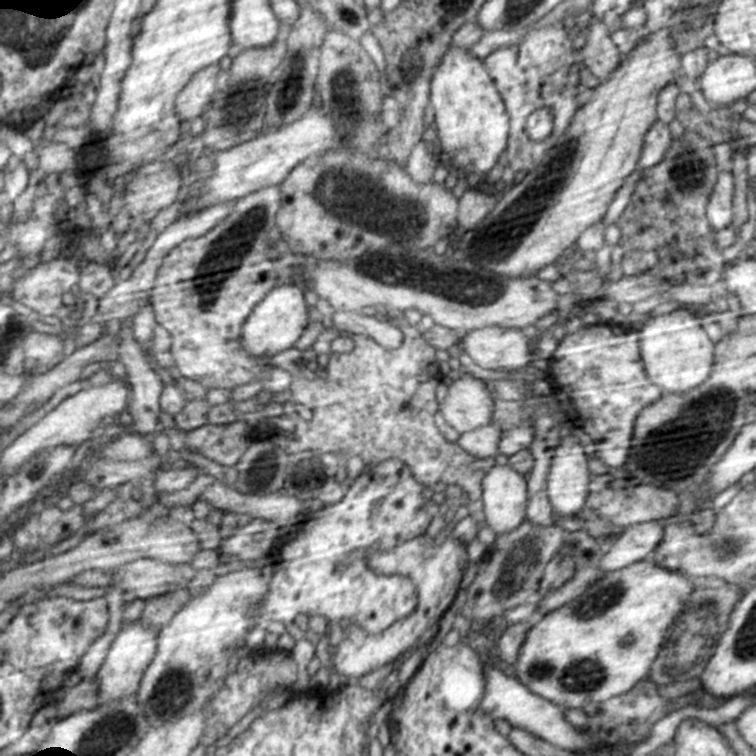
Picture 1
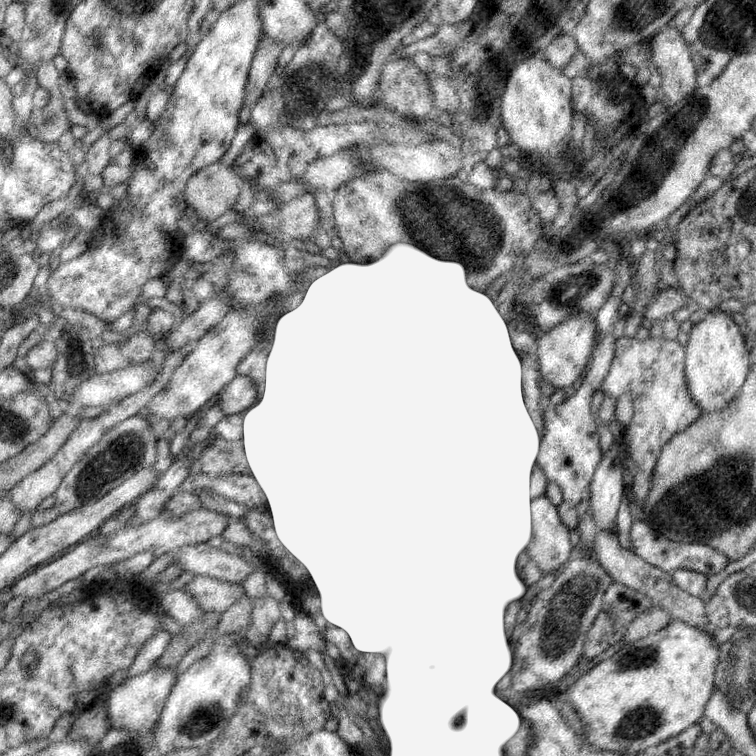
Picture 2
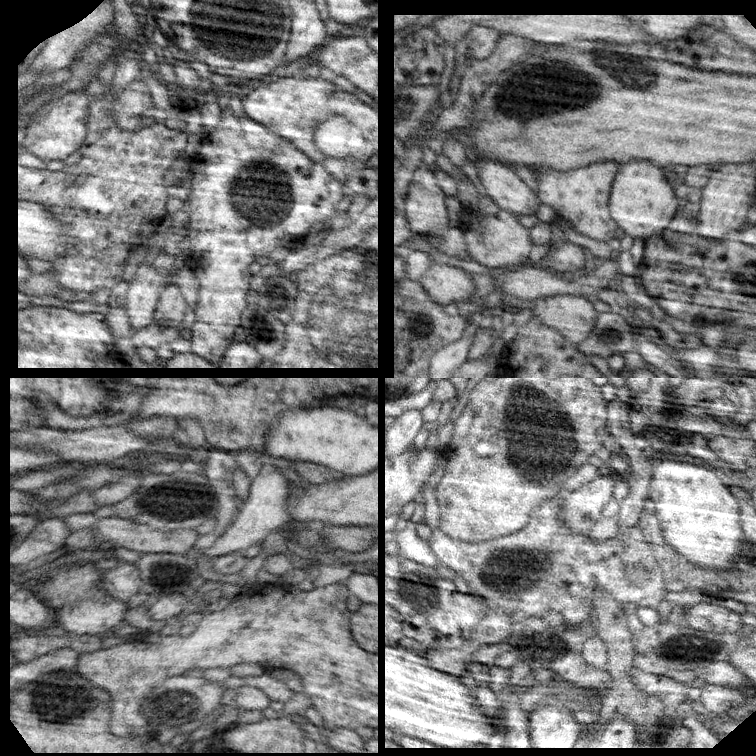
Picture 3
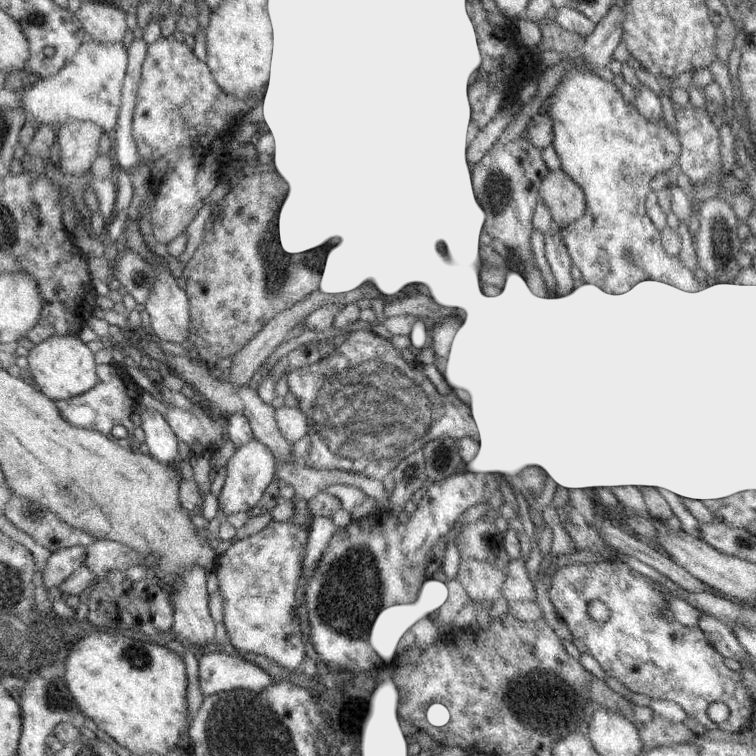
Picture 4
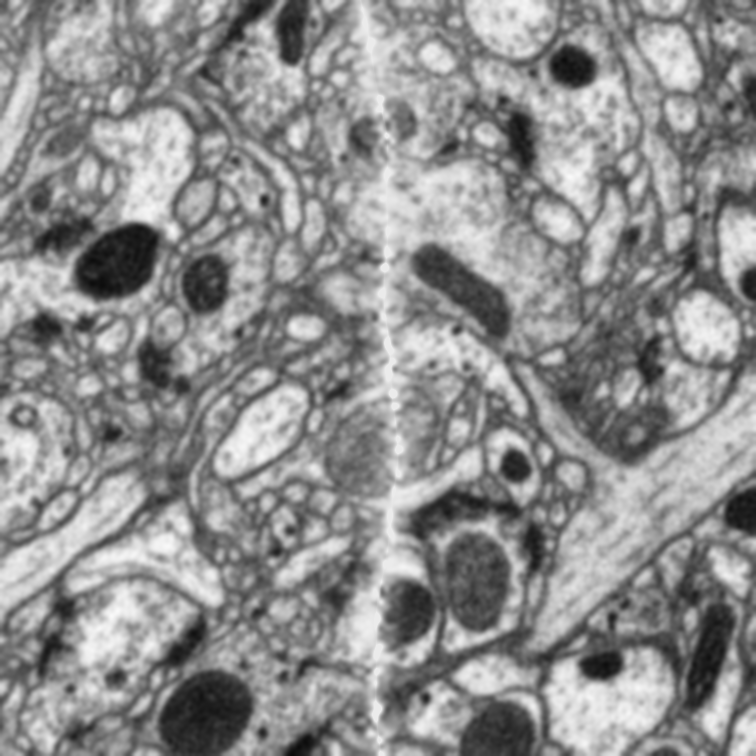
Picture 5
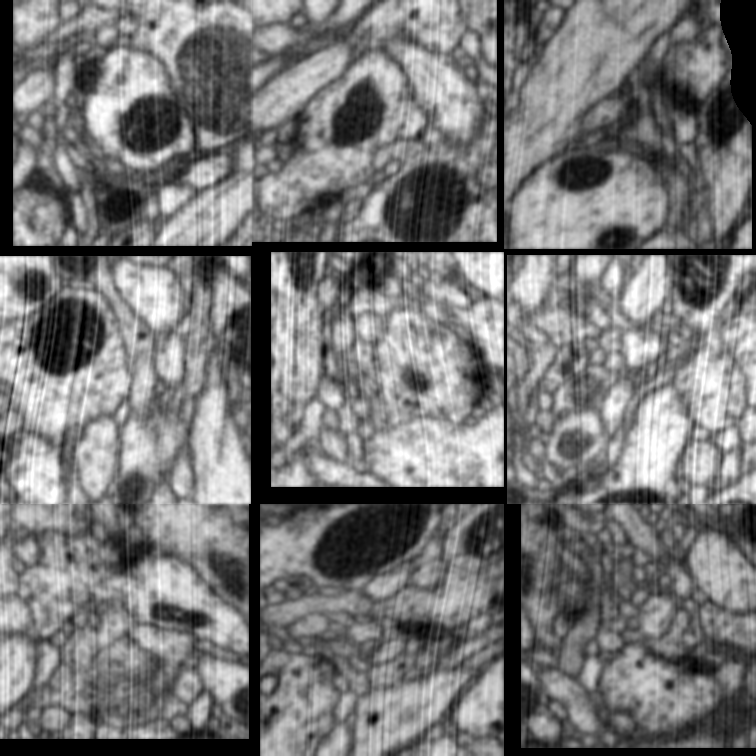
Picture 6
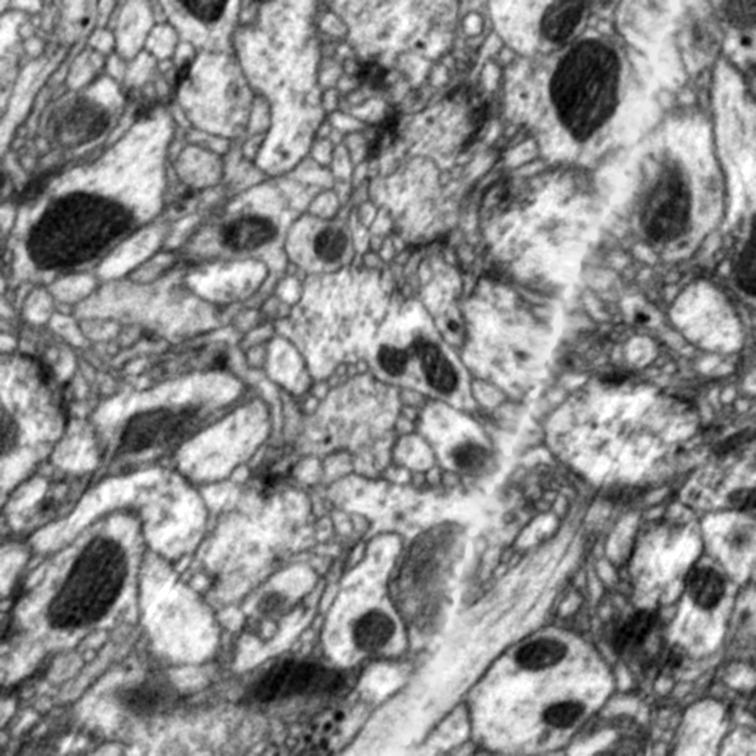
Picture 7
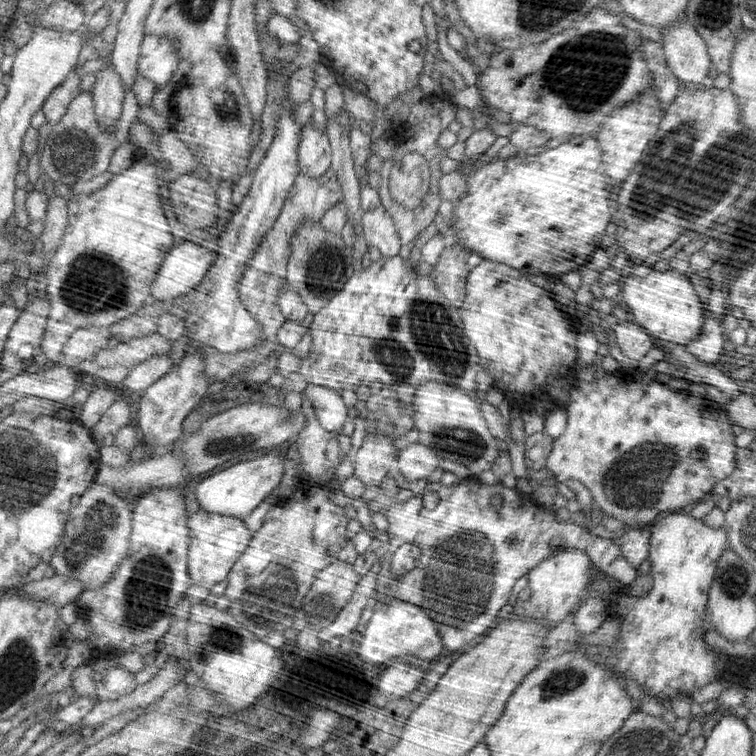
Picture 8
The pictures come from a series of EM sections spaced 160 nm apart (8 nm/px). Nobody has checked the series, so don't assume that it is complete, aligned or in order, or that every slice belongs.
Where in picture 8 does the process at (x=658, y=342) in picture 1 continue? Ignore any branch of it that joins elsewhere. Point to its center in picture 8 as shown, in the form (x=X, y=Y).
(x=663, y=303)

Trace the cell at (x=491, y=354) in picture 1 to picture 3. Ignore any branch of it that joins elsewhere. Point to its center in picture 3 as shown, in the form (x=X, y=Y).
(x=574, y=317)

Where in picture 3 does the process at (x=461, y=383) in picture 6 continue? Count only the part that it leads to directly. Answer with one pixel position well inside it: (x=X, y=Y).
(x=544, y=566)

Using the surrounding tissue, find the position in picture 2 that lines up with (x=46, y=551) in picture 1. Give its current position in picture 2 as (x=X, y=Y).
(x=81, y=573)

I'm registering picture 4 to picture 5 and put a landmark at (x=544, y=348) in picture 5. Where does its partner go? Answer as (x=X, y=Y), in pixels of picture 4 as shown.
(x=211, y=359)

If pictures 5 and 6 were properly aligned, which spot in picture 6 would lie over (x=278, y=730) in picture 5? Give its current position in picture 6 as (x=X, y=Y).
(x=33, y=223)

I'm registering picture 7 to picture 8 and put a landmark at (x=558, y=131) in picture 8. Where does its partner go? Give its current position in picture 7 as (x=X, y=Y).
(x=561, y=140)

